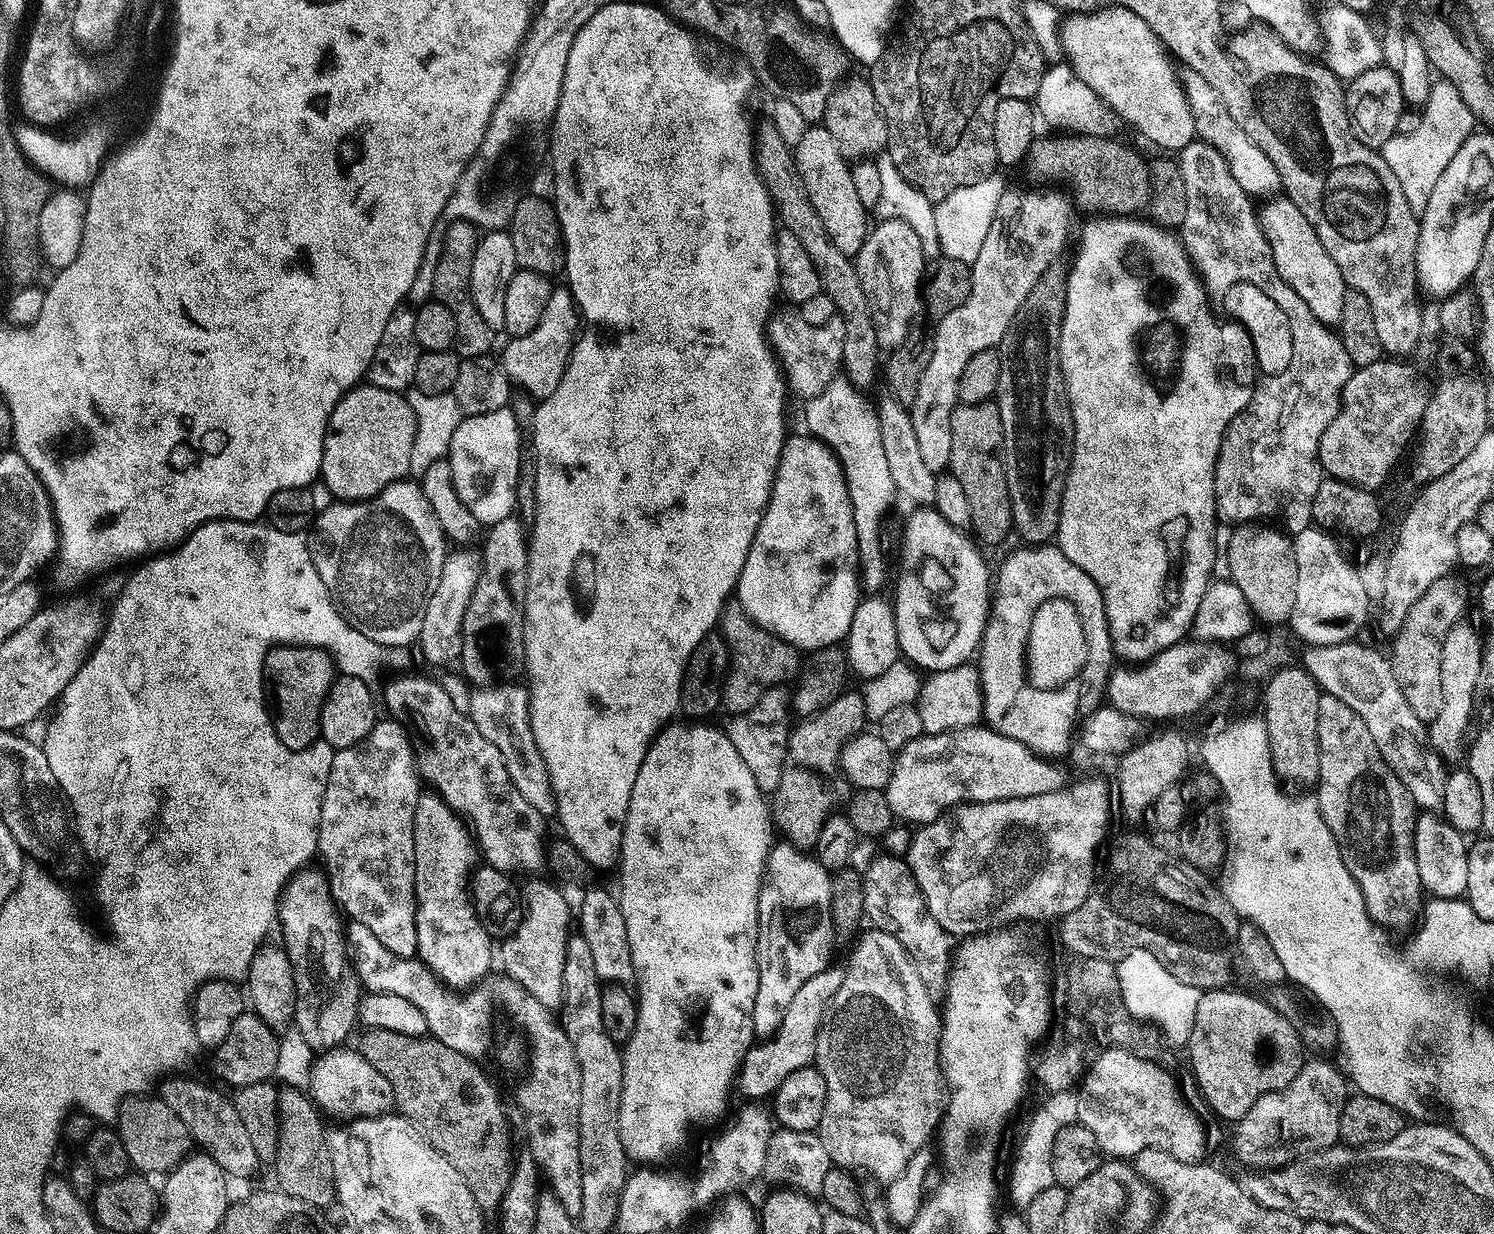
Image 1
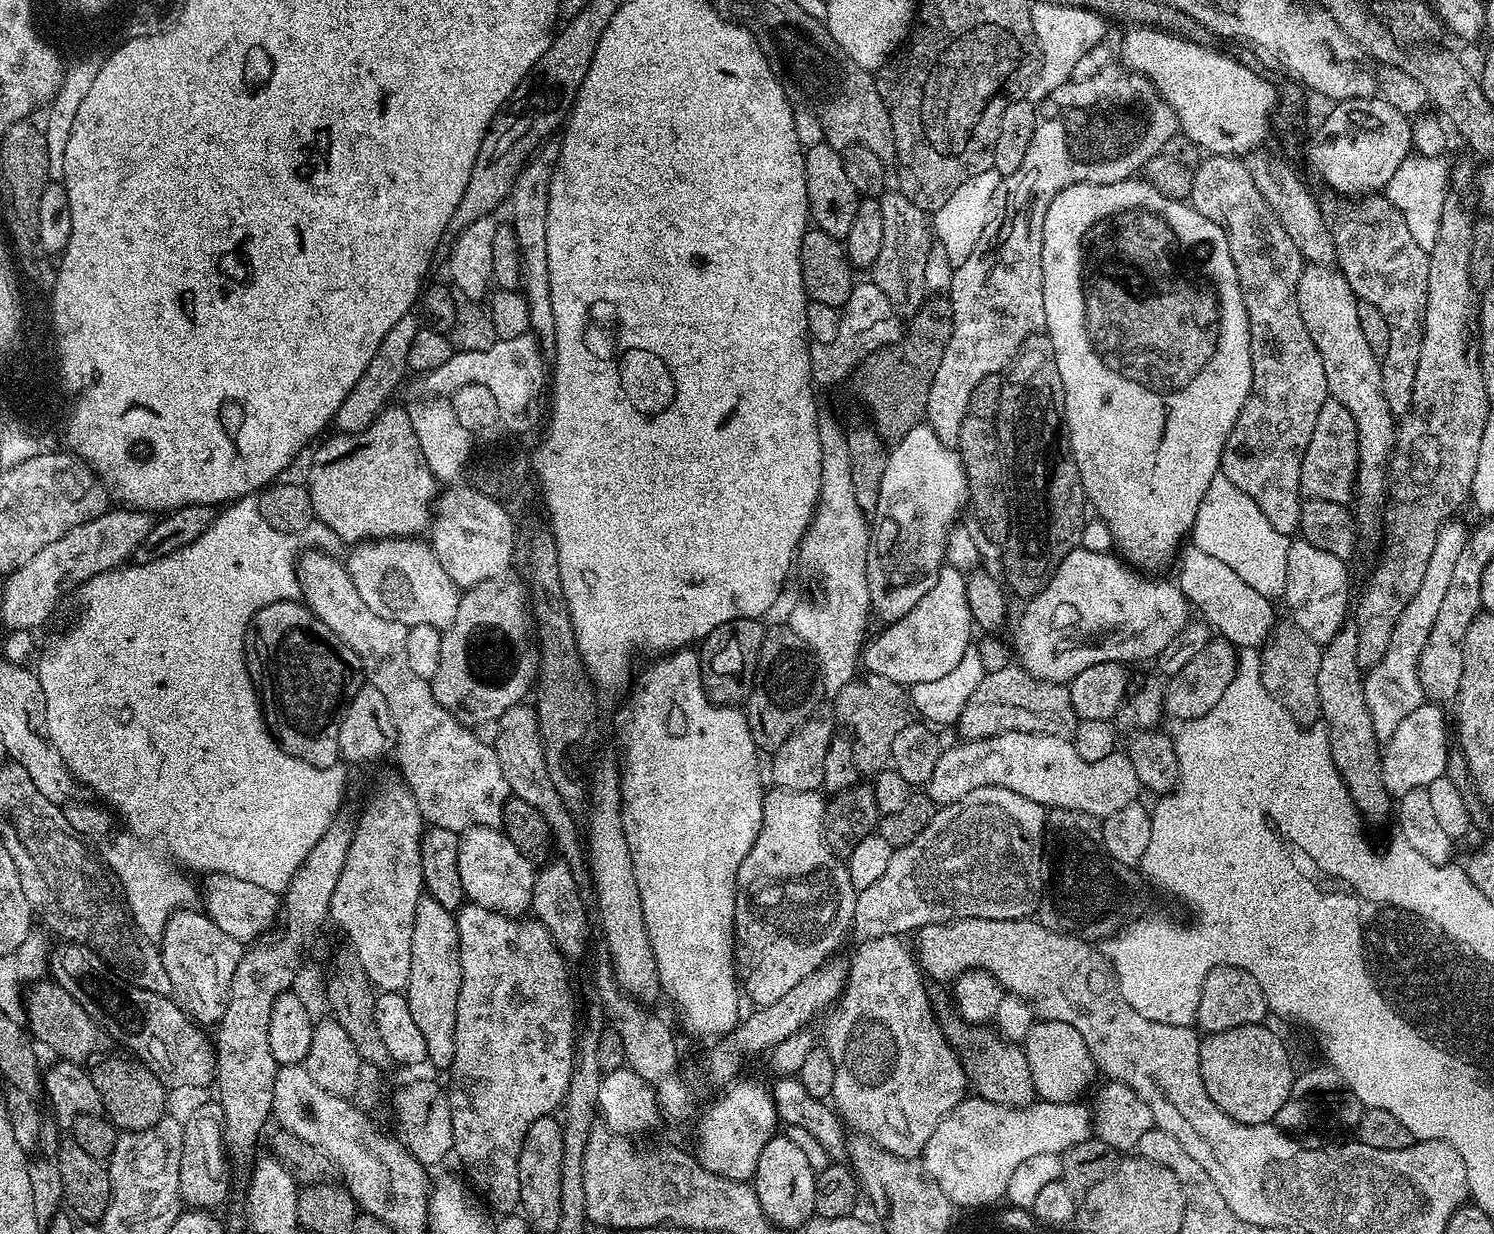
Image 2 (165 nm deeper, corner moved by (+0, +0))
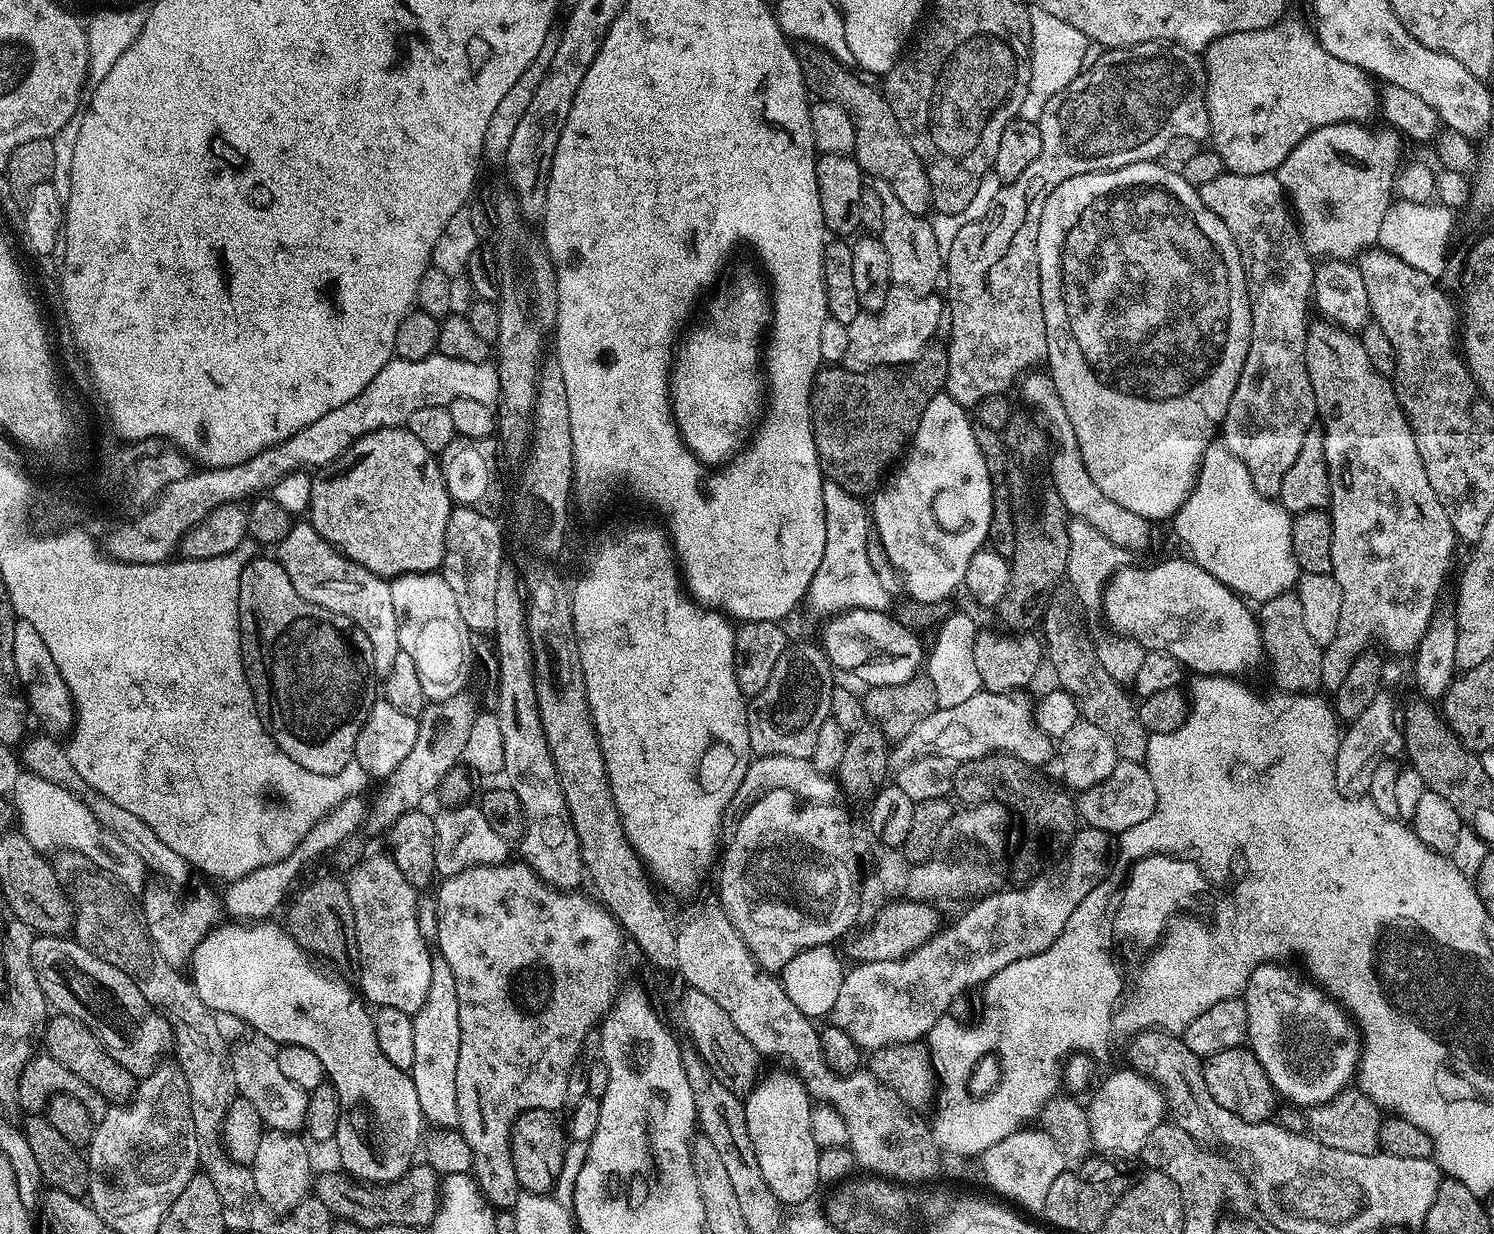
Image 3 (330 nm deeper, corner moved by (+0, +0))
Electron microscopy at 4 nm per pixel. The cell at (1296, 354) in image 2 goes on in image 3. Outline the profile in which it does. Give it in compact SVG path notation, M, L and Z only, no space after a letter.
M1225 170L1198 191L1202 202L1220 219L1226 230L1230 230L1238 246L1252 306L1252 337L1234 398L1230 398L1230 406L1226 410L1222 443L1232 451L1234 458L1242 462L1242 466L1246 466L1254 482L1254 490L1263 496L1276 498L1282 490L1282 478L1286 478L1286 470L1294 466L1302 450L1302 438L1318 420L1304 353L1304 339L1310 323L1308 304L1310 308L1314 260L1304 246L1297 218L1276 174L1234 174Z

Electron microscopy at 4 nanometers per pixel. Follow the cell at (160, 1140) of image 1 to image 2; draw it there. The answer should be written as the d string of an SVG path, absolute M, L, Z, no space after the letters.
M108 1056L105 1060L98 1061L96 1065L91 1065L90 1075L94 1086L98 1086L98 1094L102 1094L104 1115L121 1133L141 1132L154 1126L166 1115L164 1103L167 1102L169 1093L164 1083L143 1063L127 1059Z

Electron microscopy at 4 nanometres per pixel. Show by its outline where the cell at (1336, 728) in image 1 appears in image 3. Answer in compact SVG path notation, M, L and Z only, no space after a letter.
M1327 318L1309 323L1308 333L1304 339L1304 353L1306 354L1306 370L1310 374L1310 386L1314 390L1314 402L1319 423L1324 429L1324 459L1328 463L1328 477L1332 483L1332 502L1330 515L1332 517L1332 533L1334 542L1330 546L1330 558L1332 559L1331 575L1335 576L1338 586L1342 586L1342 614L1338 618L1338 631L1334 638L1330 638L1328 644L1322 648L1322 685L1325 689L1335 690L1342 686L1346 673L1360 653L1369 647L1372 635L1382 634L1388 628L1400 628L1400 632L1425 632L1431 620L1431 614L1437 607L1437 600L1445 591L1444 575L1452 564L1452 550L1458 545L1458 537L1452 529L1450 518L1446 510L1442 510L1442 502L1438 502L1438 494L1430 487L1430 478L1422 466L1422 458L1418 454L1416 439L1412 433L1412 427L1408 424L1403 410L1396 397L1396 389L1393 381L1387 376L1378 374L1374 366L1370 366L1370 358L1366 358L1366 350L1362 350L1362 342L1359 335L1353 334L1349 329L1335 324Z

